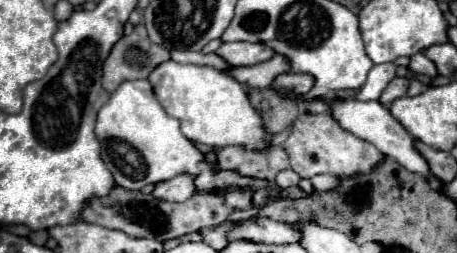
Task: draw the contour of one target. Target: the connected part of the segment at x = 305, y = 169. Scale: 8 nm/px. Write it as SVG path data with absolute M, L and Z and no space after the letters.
M301 113L293 123L291 135L283 143L283 149L289 155L291 169L307 179L319 173L329 173L335 177L355 177L359 173L371 173L371 169L375 169L375 165L379 165L379 161L383 161L385 157L369 141L363 141L345 131L331 113Z

